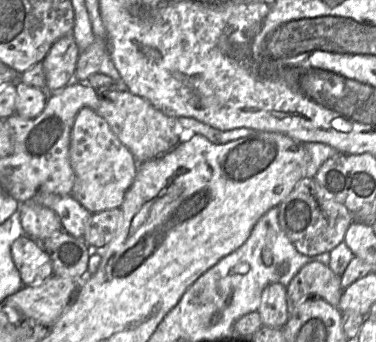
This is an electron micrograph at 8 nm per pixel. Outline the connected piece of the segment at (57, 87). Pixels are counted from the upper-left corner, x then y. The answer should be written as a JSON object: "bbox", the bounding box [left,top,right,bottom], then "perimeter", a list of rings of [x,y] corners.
{"bbox":[42,34,80,94],"perimeter":[[[73,34],[56,41],[42,61],[47,94],[59,92],[74,78],[80,51]]]}

